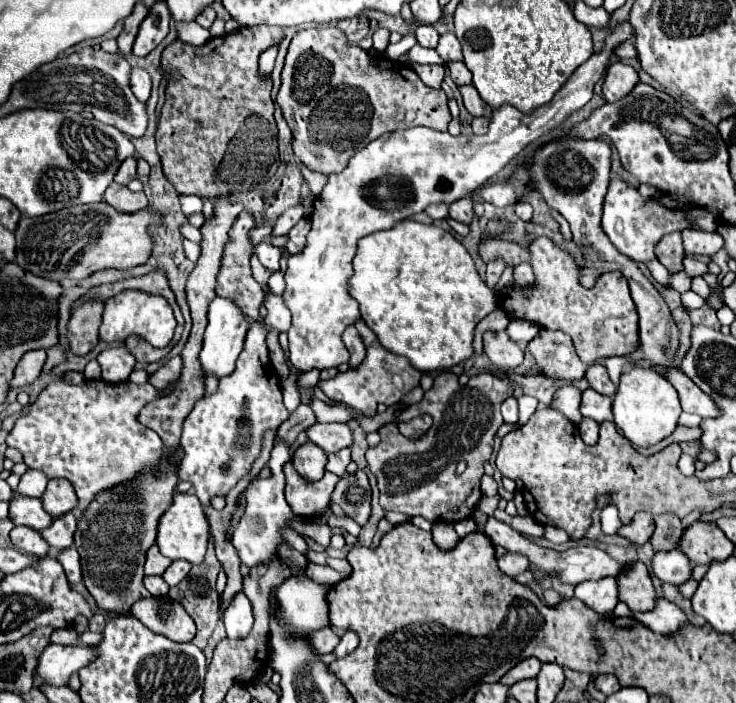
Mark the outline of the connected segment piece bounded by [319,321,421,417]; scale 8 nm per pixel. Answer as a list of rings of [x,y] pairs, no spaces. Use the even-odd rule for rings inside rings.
[[[357,321],[355,325],[359,329],[359,333],[363,333],[363,339],[365,339],[365,347],[367,347],[367,357],[363,361],[363,365],[355,371],[345,371],[345,373],[339,373],[335,375],[333,379],[329,381],[321,381],[319,387],[321,391],[331,399],[331,401],[337,401],[337,403],[345,403],[369,417],[375,415],[375,409],[379,403],[385,403],[385,405],[395,405],[399,403],[399,399],[409,393],[413,387],[419,385],[419,379],[421,379],[421,371],[417,371],[409,359],[401,357],[401,355],[395,355],[391,351],[387,351],[385,347],[381,347],[377,335],[363,323],[363,321]],[[393,373],[401,375],[403,379],[403,391],[399,391],[395,385],[393,385]]]

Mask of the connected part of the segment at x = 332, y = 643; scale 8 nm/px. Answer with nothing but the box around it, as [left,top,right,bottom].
[311,627,341,653]

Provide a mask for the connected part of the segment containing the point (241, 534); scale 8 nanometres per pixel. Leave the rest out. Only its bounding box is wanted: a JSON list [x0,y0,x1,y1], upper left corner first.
[233,437,301,567]

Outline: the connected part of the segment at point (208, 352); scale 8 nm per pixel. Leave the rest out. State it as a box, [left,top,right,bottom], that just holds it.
[199,297,249,377]

